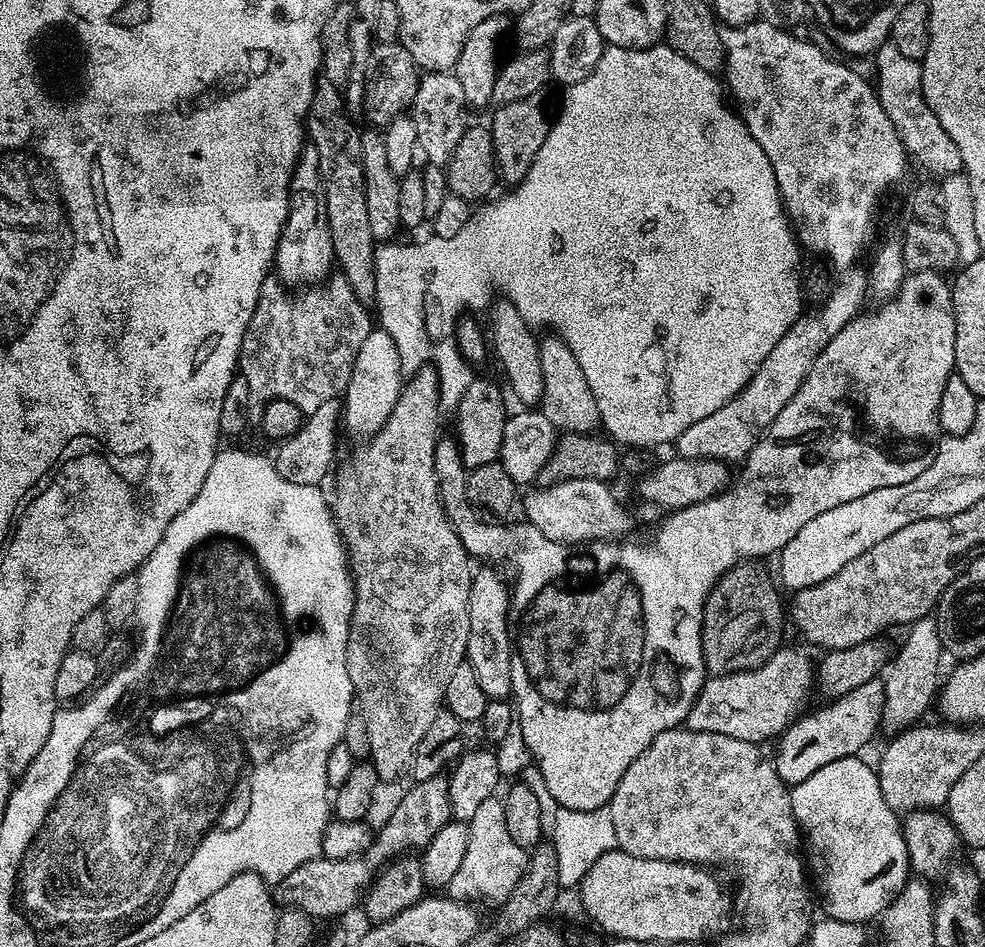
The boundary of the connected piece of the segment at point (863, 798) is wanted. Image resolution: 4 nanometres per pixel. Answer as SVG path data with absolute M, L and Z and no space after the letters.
M847 756L846 758L838 758L838 762L830 762L830 766L822 766L822 770L814 770L814 774L810 774L810 778L791 785L788 797L790 798L792 813L796 819L796 827L799 828L802 837L802 848L806 853L806 864L810 869L811 879L814 884L814 879L816 879L817 886L824 891L824 908L828 911L825 912L827 919L867 925L868 920L875 921L880 913L888 908L892 899L904 889L905 884L910 879L910 865L908 863L908 847L904 841L901 821L898 819L897 813L886 806L886 802L882 798L879 775L875 771L856 772L856 762L858 762L856 756Z

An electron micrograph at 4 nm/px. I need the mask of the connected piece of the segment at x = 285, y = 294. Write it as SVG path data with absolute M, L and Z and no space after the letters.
M339 274L329 275L327 280L295 294L286 290L279 279L264 280L240 347L238 372L246 379L250 393L249 415L258 418L269 402L278 400L294 402L298 410L307 414L318 410L322 402L343 397L348 388L348 374L354 370L354 362L358 358L358 350L362 350L366 334L374 330L373 317L370 312L368 317L364 308L367 308L365 301L354 294L350 282L346 282L346 278Z

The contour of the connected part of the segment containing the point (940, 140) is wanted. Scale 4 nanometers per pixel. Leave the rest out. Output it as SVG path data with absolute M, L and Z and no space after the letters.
M886 42L874 54L876 60L876 80L874 87L876 96L882 102L882 110L886 110L886 115L890 122L894 122L894 130L898 130L898 138L902 138L904 150L926 171L932 178L945 178L959 173L964 167L962 154L958 154L958 146L942 130L942 122L934 118L926 98L922 94L922 70L921 61L914 58L906 58L898 46L891 42Z

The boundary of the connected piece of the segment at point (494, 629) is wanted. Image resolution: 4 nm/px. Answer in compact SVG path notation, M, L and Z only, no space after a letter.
M484 566L472 577L468 613L470 614L470 634L468 635L468 655L466 661L474 668L478 686L488 700L508 700L512 694L512 654L514 640L510 635L508 609L510 588L492 566Z

